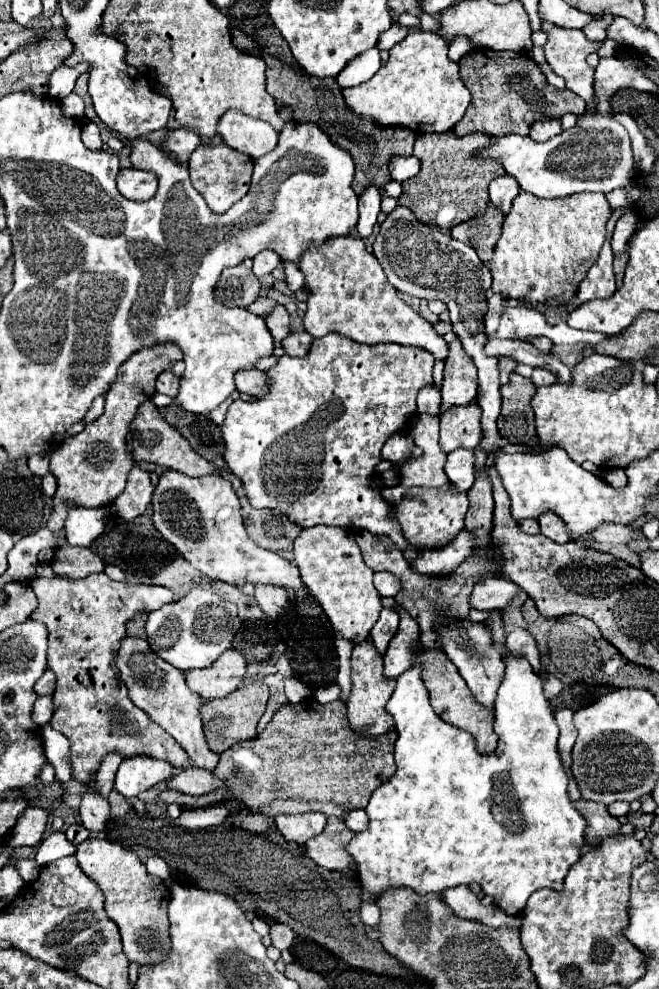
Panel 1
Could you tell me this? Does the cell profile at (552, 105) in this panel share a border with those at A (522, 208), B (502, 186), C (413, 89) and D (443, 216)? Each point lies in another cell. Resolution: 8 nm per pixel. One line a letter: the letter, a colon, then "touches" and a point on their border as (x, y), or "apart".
A: apart
B: apart
C: touches (469, 93)
D: touches (470, 133)

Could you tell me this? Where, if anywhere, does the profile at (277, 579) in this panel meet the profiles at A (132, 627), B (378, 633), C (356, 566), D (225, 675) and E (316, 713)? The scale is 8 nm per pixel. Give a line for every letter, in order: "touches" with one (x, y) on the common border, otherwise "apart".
A: apart
B: apart
C: touches (300, 577)
D: apart
E: apart

